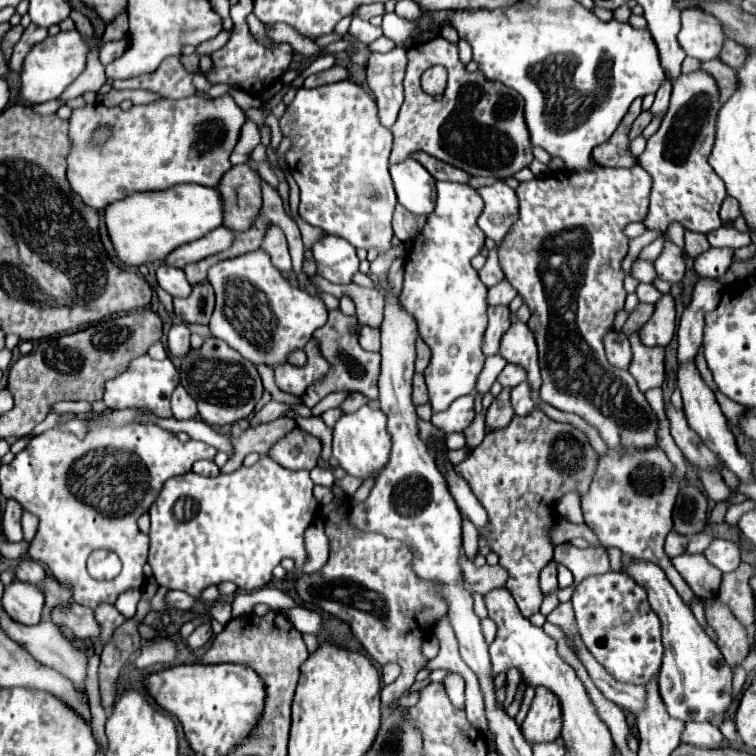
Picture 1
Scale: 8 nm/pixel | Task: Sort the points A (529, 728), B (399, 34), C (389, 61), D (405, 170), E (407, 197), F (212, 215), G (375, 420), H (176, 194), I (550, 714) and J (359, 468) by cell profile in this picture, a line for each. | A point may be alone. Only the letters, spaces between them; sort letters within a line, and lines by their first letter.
A I
B
C
D E
F H
G J

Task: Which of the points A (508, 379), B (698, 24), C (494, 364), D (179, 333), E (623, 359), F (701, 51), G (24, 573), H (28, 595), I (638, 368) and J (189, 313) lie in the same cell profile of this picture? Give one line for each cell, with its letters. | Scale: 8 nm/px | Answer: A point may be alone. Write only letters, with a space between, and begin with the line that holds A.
A
B F
C
D
E
G
H
I
J

